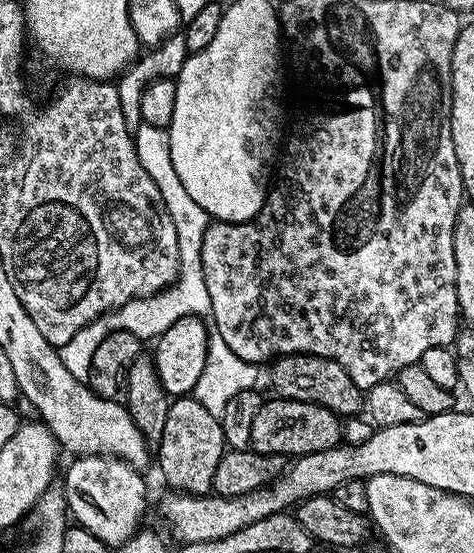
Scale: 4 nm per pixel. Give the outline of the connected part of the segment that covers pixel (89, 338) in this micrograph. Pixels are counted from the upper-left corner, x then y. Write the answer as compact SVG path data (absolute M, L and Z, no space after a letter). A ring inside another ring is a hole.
M142 123L132 134L139 161L143 165L143 169L147 169L151 181L155 181L165 202L167 213L171 213L171 221L175 221L175 237L179 237L179 253L181 254L181 273L172 286L157 294L148 295L146 298L132 299L115 310L101 315L75 333L75 336L71 337L66 345L58 348L63 365L80 383L88 382L91 358L95 355L95 349L111 333L127 332L134 334L137 339L142 341L148 341L148 339L153 341L165 333L175 321L181 320L183 316L205 319L212 314L211 299L208 296L207 283L203 278L201 268L203 233L209 228L211 222L209 214L203 209L199 209L199 205L195 205L195 200L189 196L187 189L183 189L183 181L179 181L179 173L175 173L175 165L171 165L168 130Z

